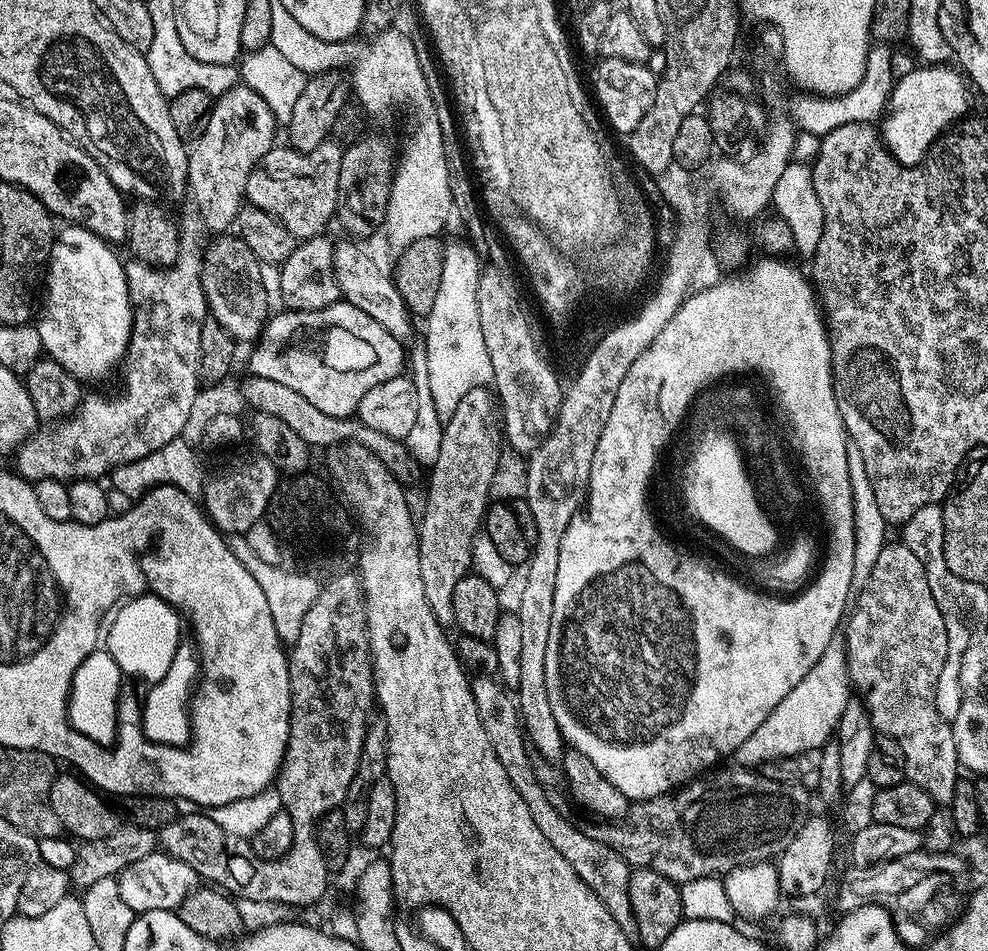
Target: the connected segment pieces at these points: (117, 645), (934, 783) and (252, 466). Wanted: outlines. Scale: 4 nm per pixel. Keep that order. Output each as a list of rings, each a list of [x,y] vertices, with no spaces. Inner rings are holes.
[[[145,593],[125,601],[113,618],[104,646],[116,660],[123,675],[134,676],[146,681],[146,684],[161,681],[167,670],[170,670],[177,648],[182,642],[182,618],[179,612],[164,599]]]
[[[902,542],[892,543],[885,543],[882,554],[878,554],[878,562],[874,562],[870,578],[859,585],[858,595],[846,616],[842,639],[844,657],[848,663],[848,679],[855,691],[857,688],[864,692],[868,688],[866,707],[875,731],[879,735],[894,738],[902,746],[907,783],[926,790],[936,805],[948,806],[956,793],[958,761],[949,717],[943,716],[936,704],[938,678],[948,657],[946,622],[940,613],[937,593],[926,578],[922,562],[918,562],[918,554],[914,554],[914,550]]]
[[[259,454],[244,456],[241,460],[232,460],[221,468],[210,471],[204,477],[202,507],[209,520],[224,534],[246,534],[250,526],[261,523],[268,511],[268,503],[278,483],[278,469],[270,462],[270,458]]]

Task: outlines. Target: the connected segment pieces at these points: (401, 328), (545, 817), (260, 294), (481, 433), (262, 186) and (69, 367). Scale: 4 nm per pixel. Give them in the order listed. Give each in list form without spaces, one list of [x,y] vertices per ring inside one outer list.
[[[355,239],[336,240],[332,246],[334,274],[340,287],[340,295],[348,303],[358,306],[365,314],[370,314],[374,322],[382,326],[392,337],[401,342],[408,342],[412,336],[413,319],[404,305],[402,294],[398,294],[395,279],[380,269],[380,264]]]
[[[477,676],[471,681],[471,686],[474,706],[478,708],[478,718],[482,720],[482,730],[486,730],[486,738],[490,738],[490,746],[494,754],[498,754],[498,762],[502,762],[510,782],[530,806],[530,814],[538,825],[538,830],[542,830],[542,834],[546,834],[546,842],[550,842],[550,846],[554,846],[554,850],[558,850],[558,854],[562,854],[562,858],[566,858],[566,862],[574,866],[574,874],[578,874],[578,878],[582,878],[582,882],[586,882],[586,886],[594,890],[596,897],[604,903],[606,910],[610,910],[614,922],[618,922],[623,932],[635,933],[636,923],[628,889],[630,866],[610,844],[590,838],[583,827],[575,828],[563,816],[560,808],[550,806],[550,802],[546,802],[546,794],[538,778],[534,778],[534,770],[530,766],[530,748],[526,743],[524,725],[520,722],[520,710],[516,706],[513,693],[499,679],[491,676]]]
[[[220,234],[215,237],[205,247],[204,265],[202,266],[202,290],[206,294],[206,302],[208,303],[208,311],[211,319],[218,321],[237,342],[249,340],[255,342],[260,338],[260,332],[268,323],[270,309],[268,309],[268,292],[264,289],[264,276],[262,273],[262,265],[256,259],[254,253],[250,250],[250,246],[246,246],[246,242],[242,242],[239,235],[236,234]]]
[[[487,387],[470,390],[443,424],[444,433],[436,448],[436,465],[428,480],[424,517],[418,520],[418,566],[422,566],[426,602],[430,602],[430,610],[441,627],[448,630],[456,622],[454,586],[458,586],[472,568],[472,543],[481,535],[484,513],[490,503],[488,491],[500,468],[502,432],[498,427],[498,404],[493,393]]]
[[[325,142],[318,150],[296,152],[291,146],[274,146],[250,170],[250,178],[244,191],[247,203],[266,210],[297,241],[309,240],[325,231],[324,227],[336,214],[338,202],[338,170],[342,162],[344,148]]]
[[[64,226],[61,232],[59,229],[52,246],[52,253],[48,255],[48,263],[46,265],[46,276],[48,272],[48,293],[44,296],[44,309],[41,312],[39,309],[35,326],[42,338],[42,346],[44,347],[47,359],[58,362],[58,366],[62,366],[71,376],[76,377],[81,382],[100,380],[103,376],[110,375],[115,368],[117,371],[121,367],[125,352],[128,350],[128,339],[132,336],[132,303],[128,298],[128,283],[124,274],[125,261],[123,259],[119,260],[111,251],[115,252],[105,241],[100,240],[90,230],[79,226]]]

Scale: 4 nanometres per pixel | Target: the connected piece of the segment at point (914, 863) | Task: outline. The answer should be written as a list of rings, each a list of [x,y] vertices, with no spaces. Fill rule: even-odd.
[[[921,850],[902,854],[902,858],[887,860],[869,868],[849,867],[840,880],[836,904],[841,913],[853,912],[867,904],[881,904],[893,917],[913,920],[924,928],[943,930],[959,918],[968,902],[968,864],[952,852]]]

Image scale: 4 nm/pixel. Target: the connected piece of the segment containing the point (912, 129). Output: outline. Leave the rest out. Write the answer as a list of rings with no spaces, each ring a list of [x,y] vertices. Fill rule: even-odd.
[[[918,66],[910,74],[899,77],[892,85],[887,109],[882,116],[882,139],[888,153],[907,168],[920,163],[945,130],[969,115],[969,81],[955,67],[950,67]]]

